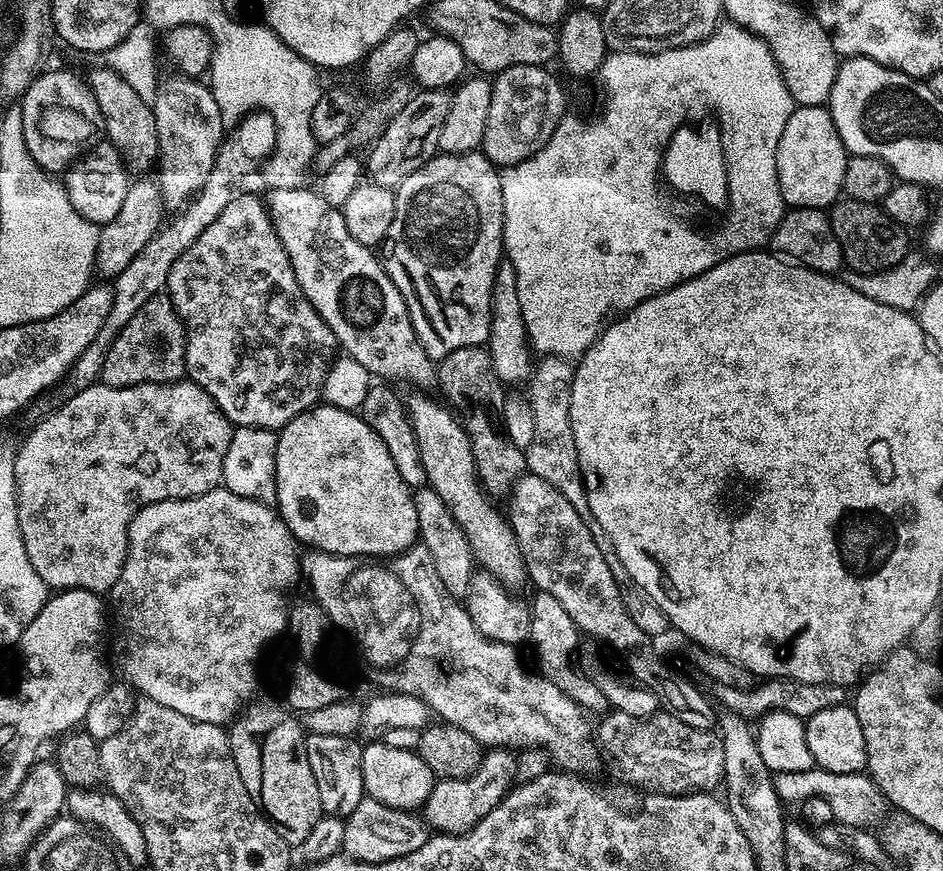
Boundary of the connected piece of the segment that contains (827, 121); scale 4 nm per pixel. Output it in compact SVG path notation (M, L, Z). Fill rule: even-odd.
M797 106L790 114L786 130L782 130L782 138L776 151L778 182L785 205L789 209L827 209L835 204L841 199L844 191L849 155L838 134L838 126L834 126L834 118L829 114L827 107Z

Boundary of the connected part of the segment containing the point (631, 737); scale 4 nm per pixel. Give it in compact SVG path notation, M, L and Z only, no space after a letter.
M613 709L605 713L594 736L607 757L607 762L625 779L627 785L643 788L645 791L664 793L667 796L680 796L687 792L713 791L723 781L723 742L711 729L689 726L667 710L661 710L646 719Z

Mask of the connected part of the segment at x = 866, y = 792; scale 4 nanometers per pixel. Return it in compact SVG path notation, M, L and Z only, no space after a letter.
M813 766L810 770L777 772L774 779L776 792L781 801L797 800L797 802L803 802L814 796L826 798L826 802L830 802L833 821L837 824L845 824L848 829L879 829L879 824L884 820L884 811L889 811L890 808L888 801L880 793L880 787L867 774L858 772L834 774L825 768Z

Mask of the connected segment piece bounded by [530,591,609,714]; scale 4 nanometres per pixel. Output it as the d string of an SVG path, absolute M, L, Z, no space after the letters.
M537 591L535 595L536 597L531 597L530 600L532 609L530 644L536 647L536 660L540 663L539 675L554 682L554 686L558 686L558 690L562 690L562 694L566 694L566 698L574 701L585 713L603 713L609 707L606 694L602 694L602 690L598 690L598 686L594 686L594 682L585 676L583 671L576 669L575 672L572 669L572 632L577 631L574 618L570 618L570 614L566 614L562 602L558 602L558 598L554 598L554 594Z

